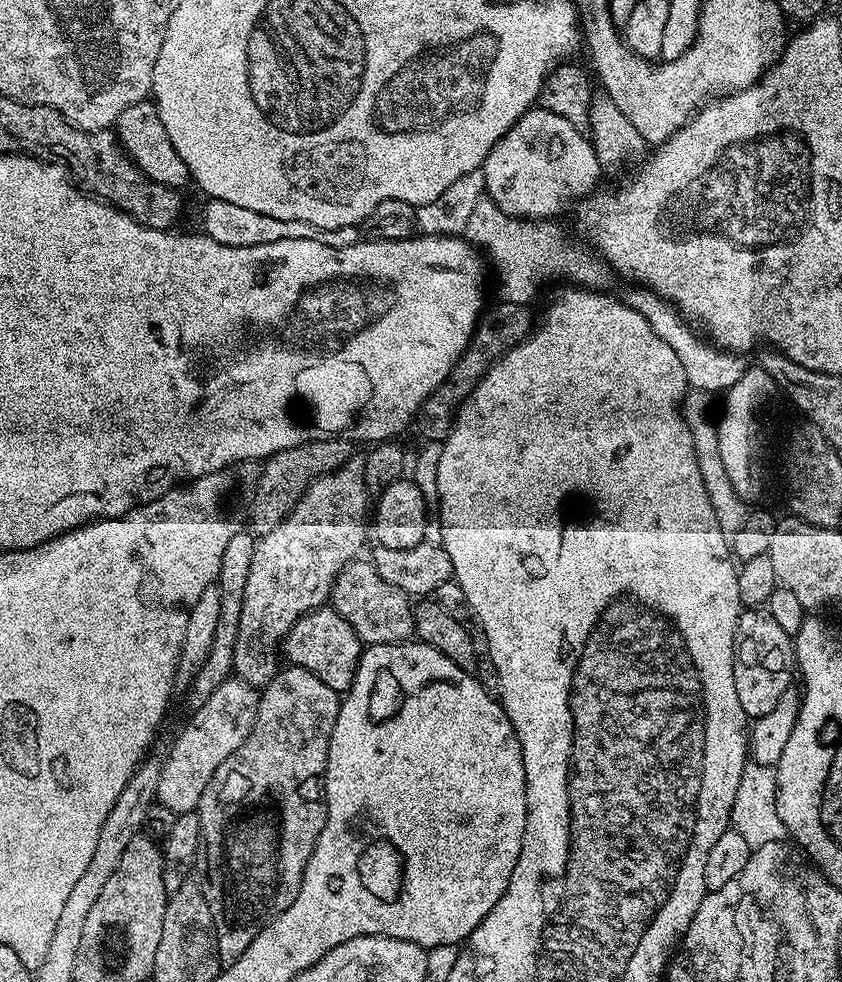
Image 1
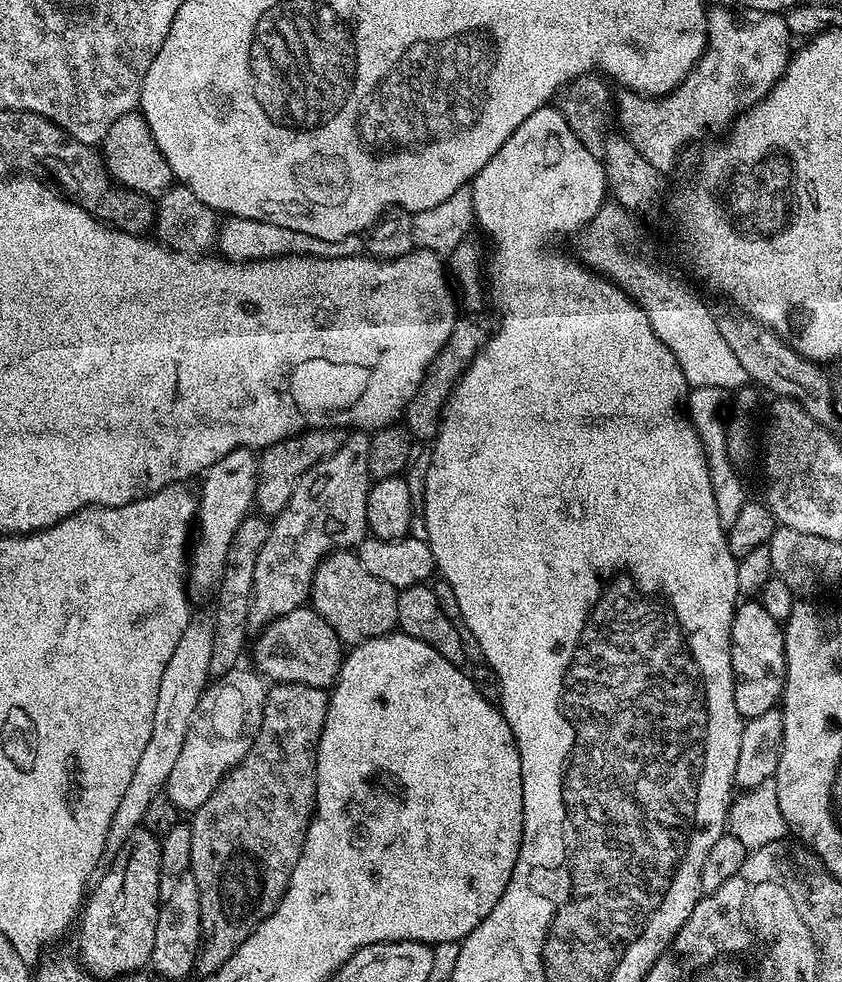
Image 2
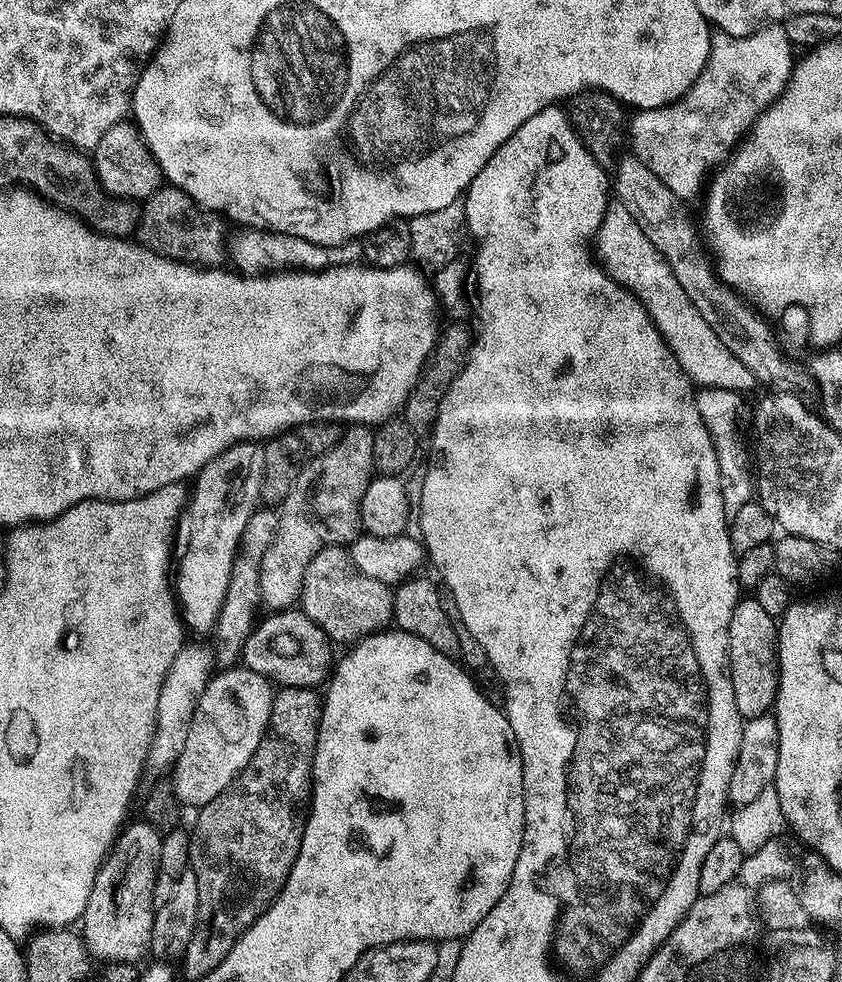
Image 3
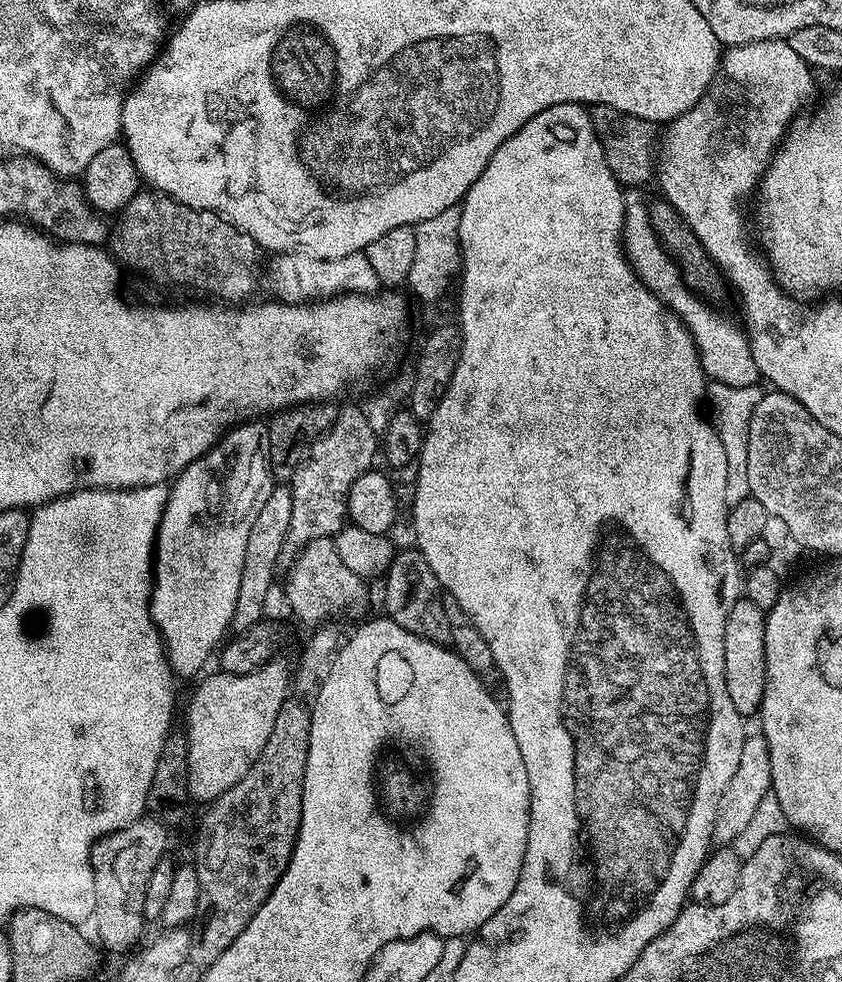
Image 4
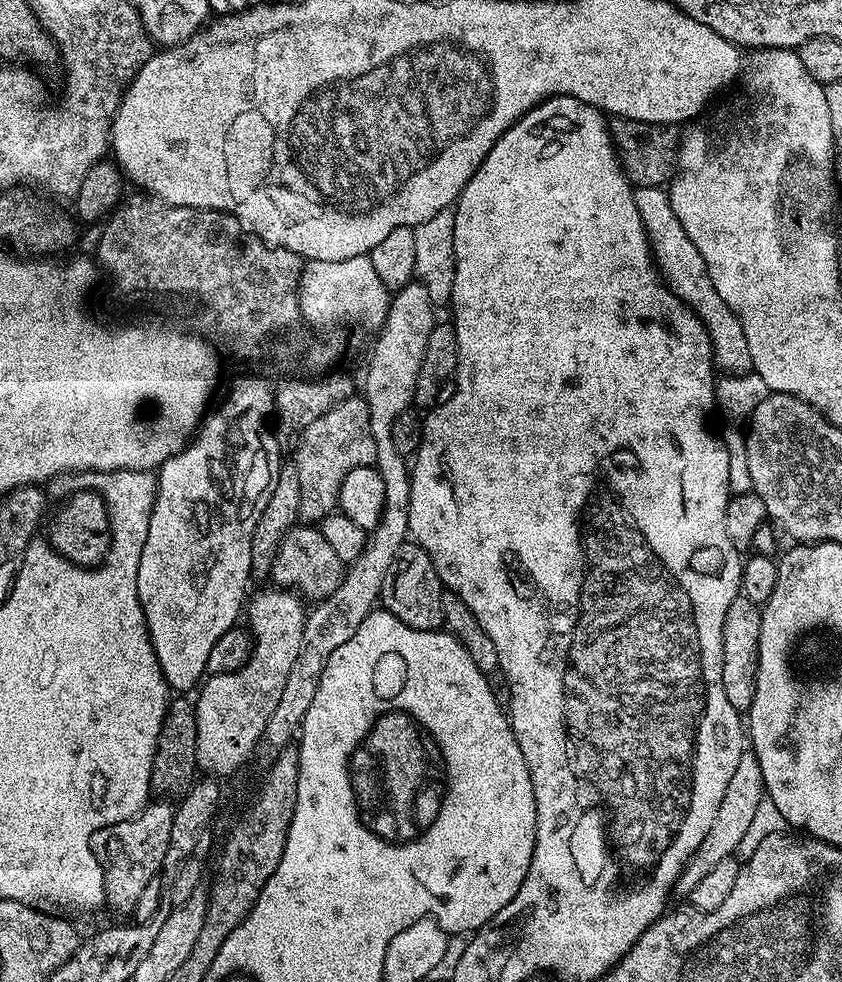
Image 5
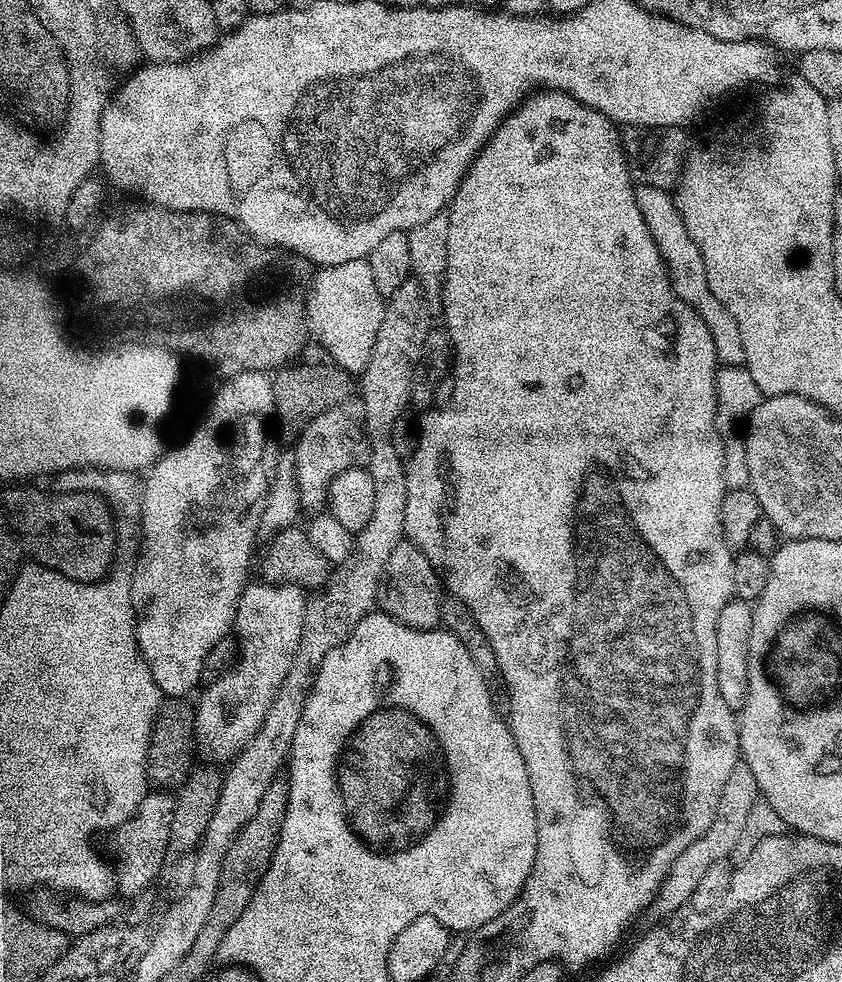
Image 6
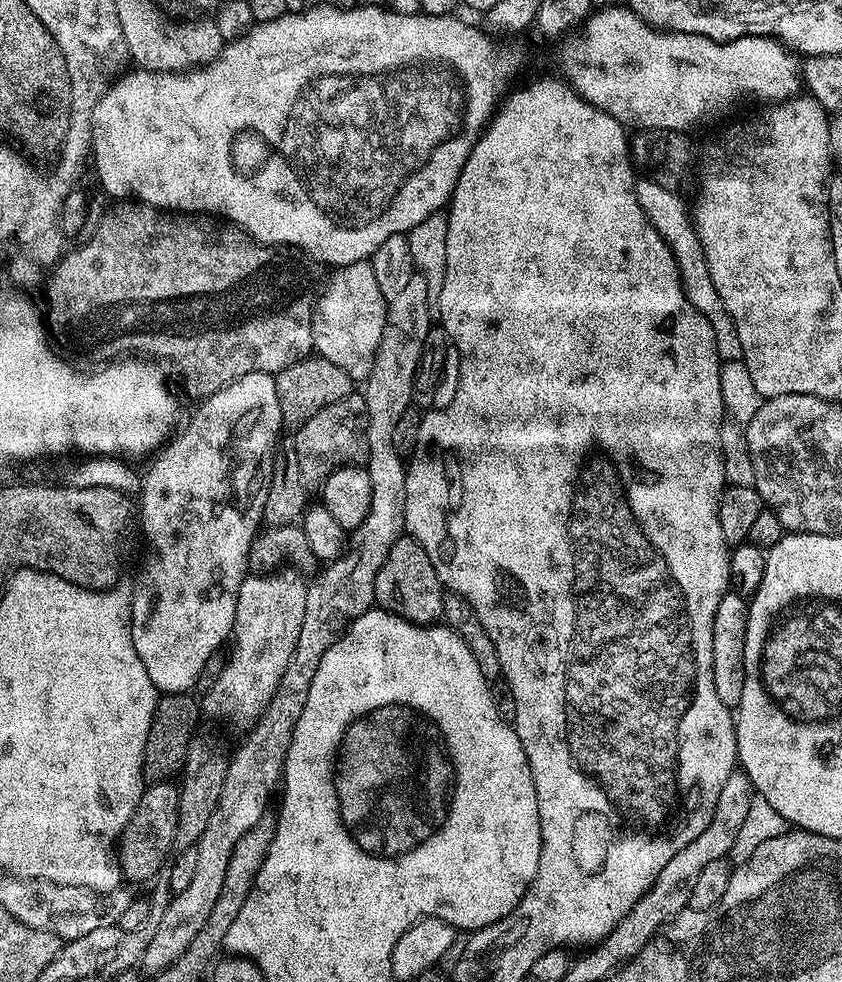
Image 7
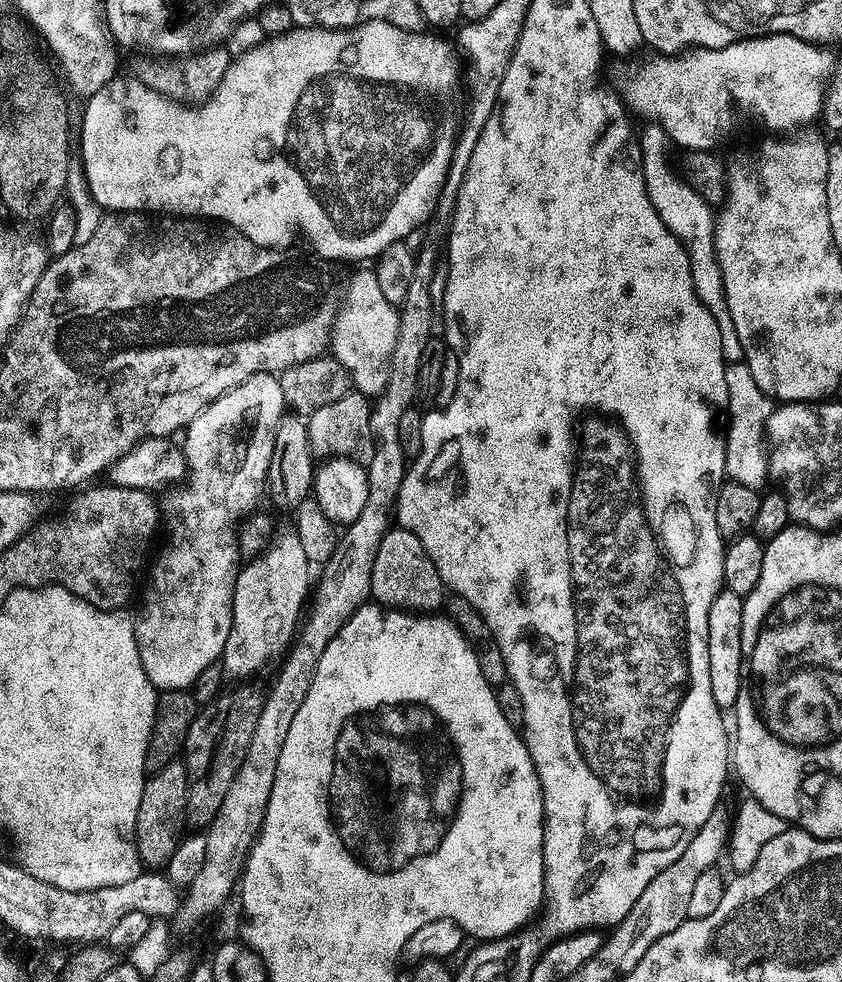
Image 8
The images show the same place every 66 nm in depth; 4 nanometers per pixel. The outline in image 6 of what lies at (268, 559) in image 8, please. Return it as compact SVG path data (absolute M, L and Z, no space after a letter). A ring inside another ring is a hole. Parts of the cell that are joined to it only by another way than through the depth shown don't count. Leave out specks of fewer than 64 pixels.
M255 582L249 583L245 587L244 593L240 596L237 603L236 618L234 621L234 632L238 637L238 659L228 671L222 673L221 676L215 677L211 681L212 685L205 690L200 696L200 701L195 701L196 709L196 742L201 753L205 752L209 756L209 761L220 762L216 760L224 760L223 762L231 762L235 760L237 754L254 738L254 734L258 734L258 730L262 726L262 722L266 718L266 710L270 710L270 705L274 703L274 698L278 698L278 690L282 690L282 681L286 678L286 673L290 671L290 662L294 662L294 654L298 654L298 642L302 642L302 626L304 625L304 610L306 607L306 592L299 584L273 584L271 582Z

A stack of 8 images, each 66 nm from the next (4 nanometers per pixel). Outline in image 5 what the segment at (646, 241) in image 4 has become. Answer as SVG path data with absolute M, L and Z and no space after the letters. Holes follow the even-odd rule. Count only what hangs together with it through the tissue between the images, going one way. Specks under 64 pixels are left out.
M633 187L634 206L640 215L641 226L647 233L648 247L656 265L659 279L678 297L682 303L704 324L712 343L712 358L715 367L729 376L744 376L752 371L750 349L746 347L746 334L742 334L742 322L718 298L714 286L708 277L706 262L702 262L702 254L698 254L698 246L686 238L686 230L682 230L682 222L674 214L668 201L668 193L663 187Z

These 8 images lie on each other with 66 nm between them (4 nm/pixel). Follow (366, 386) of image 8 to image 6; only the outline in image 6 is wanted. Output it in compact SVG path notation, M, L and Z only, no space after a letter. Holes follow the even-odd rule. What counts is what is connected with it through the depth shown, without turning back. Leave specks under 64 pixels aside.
M367 259L354 262L342 262L331 266L324 266L313 280L310 280L310 291L306 296L306 323L314 333L314 340L322 347L328 348L331 363L337 368L353 374L363 374L370 362L372 347L376 341L378 330L382 326L384 317L385 297L378 294L378 286L374 286L374 278L370 275Z

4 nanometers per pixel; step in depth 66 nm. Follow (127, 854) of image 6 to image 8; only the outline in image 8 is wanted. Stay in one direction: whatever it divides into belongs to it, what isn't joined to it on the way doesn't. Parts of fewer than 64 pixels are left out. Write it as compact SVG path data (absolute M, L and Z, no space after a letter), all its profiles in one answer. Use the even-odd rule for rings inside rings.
M177 758L145 779L134 837L141 865L152 870L160 870L167 865L168 859L180 845L182 833L185 831L183 828L186 828L187 815L188 767L184 765L183 759Z

